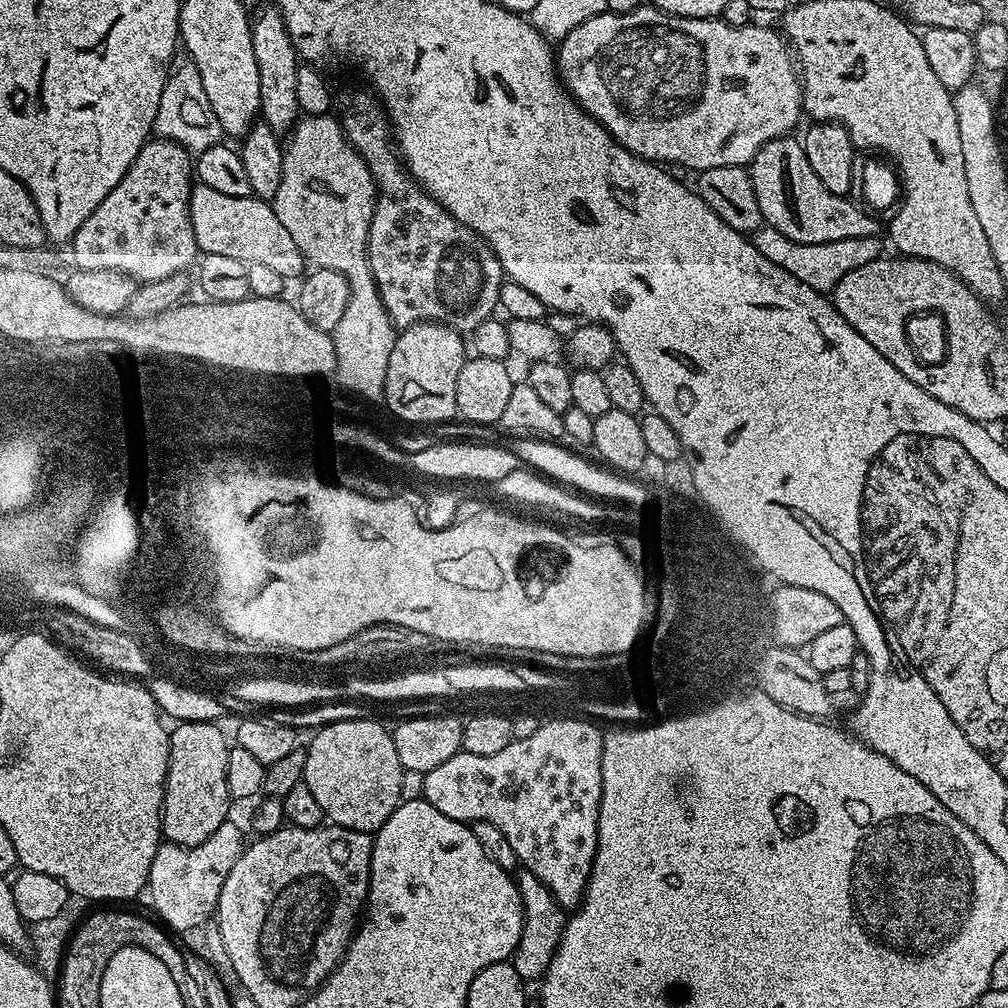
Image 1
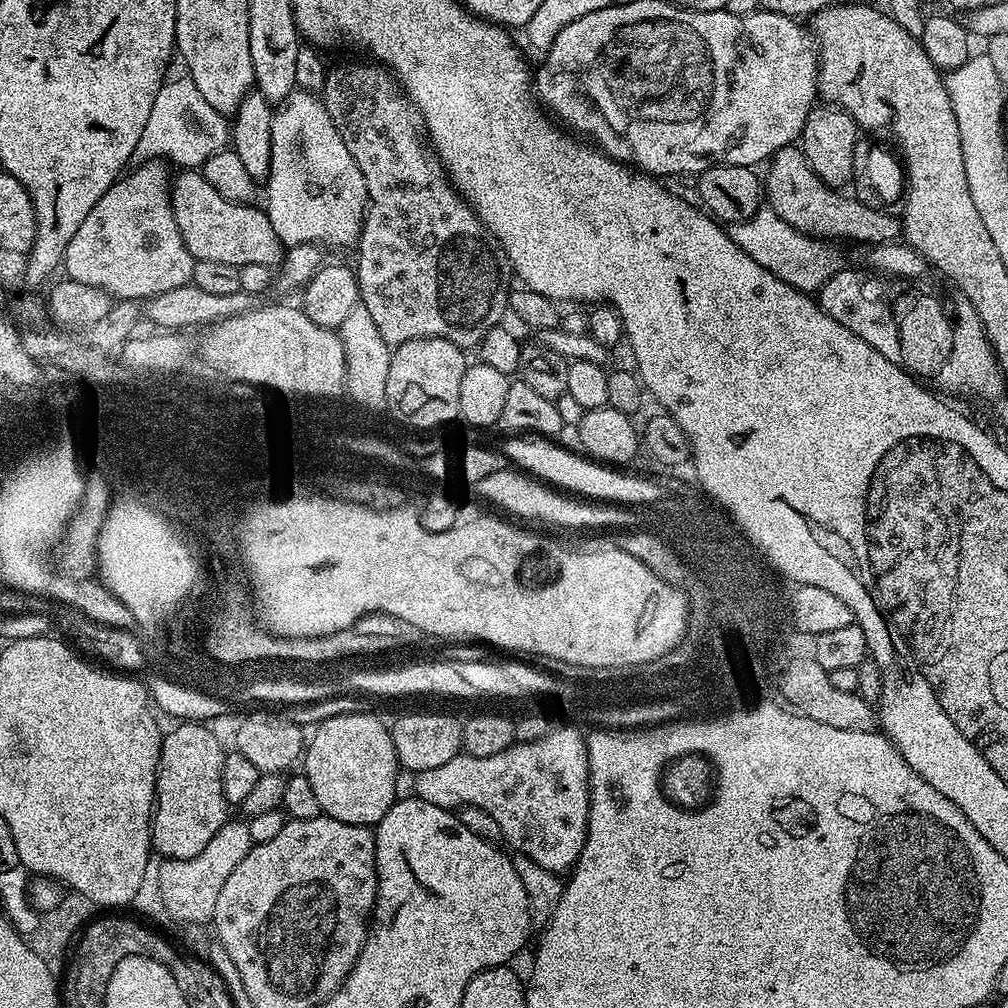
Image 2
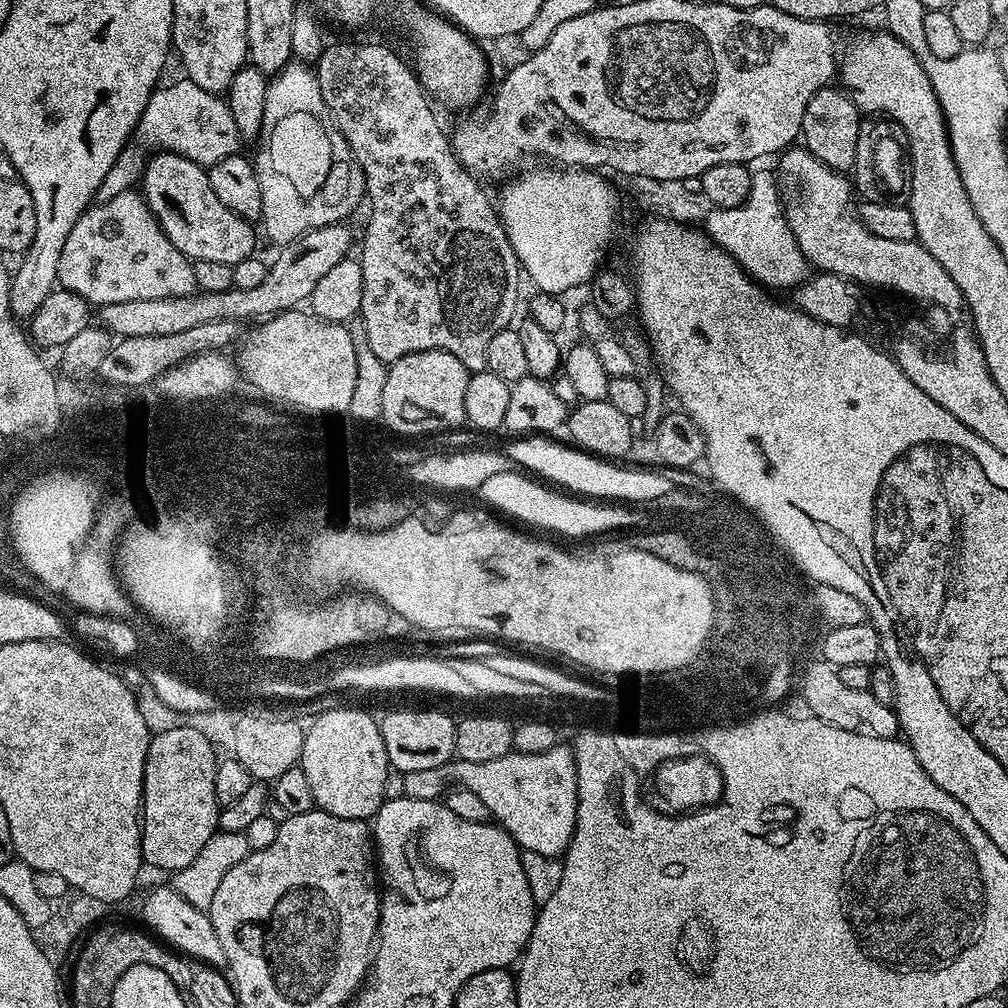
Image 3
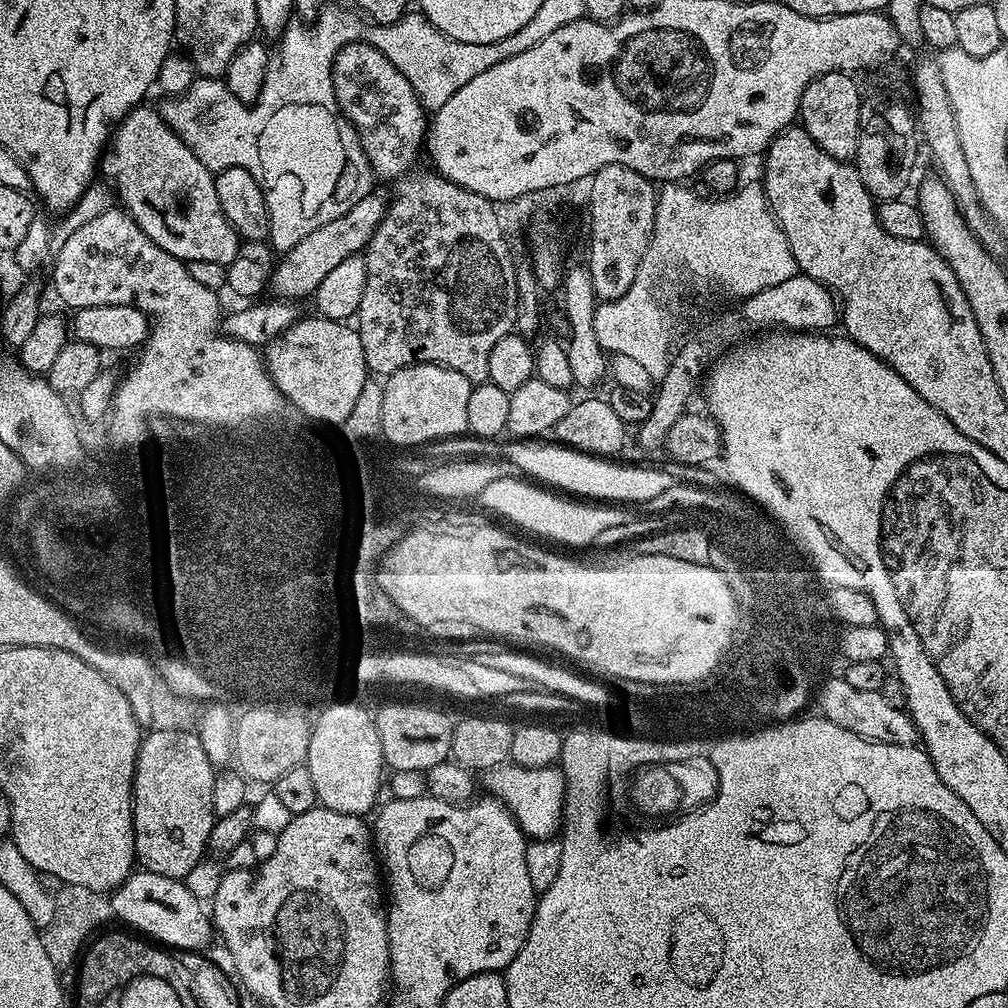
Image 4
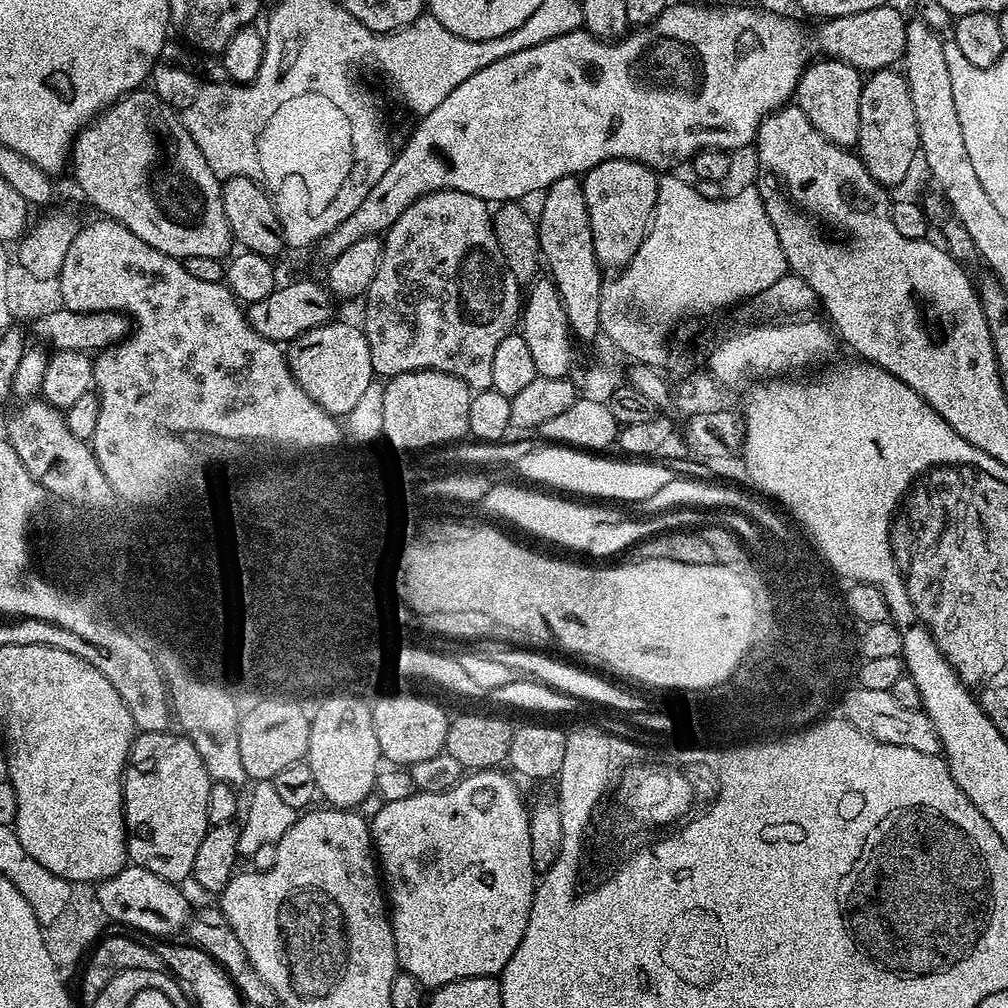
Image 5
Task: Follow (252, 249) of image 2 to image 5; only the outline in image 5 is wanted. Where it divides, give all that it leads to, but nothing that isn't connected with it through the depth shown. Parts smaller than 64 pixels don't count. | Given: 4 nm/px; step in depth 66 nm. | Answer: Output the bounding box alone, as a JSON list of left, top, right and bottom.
[70,91,234,260]

